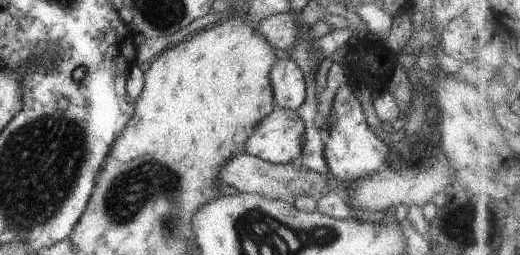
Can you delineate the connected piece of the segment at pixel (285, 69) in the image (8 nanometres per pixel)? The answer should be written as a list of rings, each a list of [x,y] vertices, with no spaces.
[[[278,59],[270,70],[273,98],[276,106],[297,110],[306,97],[304,76],[291,59]]]

